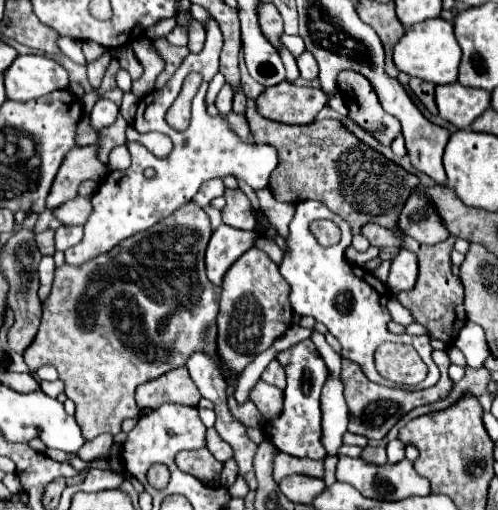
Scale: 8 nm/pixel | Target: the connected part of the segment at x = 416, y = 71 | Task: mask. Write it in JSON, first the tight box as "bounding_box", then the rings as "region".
{"bounding_box":[393,17,461,85],"region":[[[435,17],[409,27],[407,33],[401,37],[401,41],[395,45],[393,59],[397,69],[403,73],[409,73],[411,77],[421,77],[423,81],[431,81],[435,85],[455,83],[459,75],[461,47],[453,35],[453,23],[441,17]]]}

